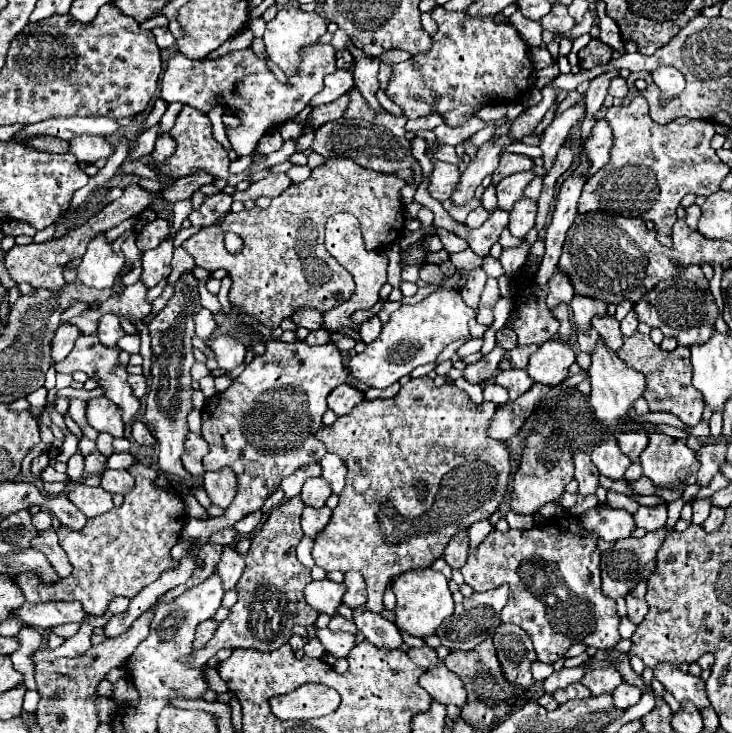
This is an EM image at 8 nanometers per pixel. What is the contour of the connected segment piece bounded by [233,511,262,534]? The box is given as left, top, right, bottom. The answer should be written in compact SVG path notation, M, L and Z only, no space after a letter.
M260 511L245 516L242 520L238 521L233 527L239 533L252 533L257 529L262 518Z

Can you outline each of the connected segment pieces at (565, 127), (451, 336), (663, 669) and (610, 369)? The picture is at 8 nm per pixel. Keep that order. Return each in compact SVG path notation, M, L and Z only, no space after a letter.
M582 95L582 101L578 101L570 109L556 113L552 123L544 129L542 139L540 139L540 149L542 149L542 161L544 161L546 173L552 169L556 153L562 147L562 143L566 141L566 137L570 135L572 127L576 123L580 123L584 119L584 115L586 115L586 95Z
M438 289L430 293L416 305L402 305L392 313L390 323L382 327L382 333L376 341L366 345L366 351L354 355L348 363L352 375L362 381L366 387L386 389L388 385L400 381L400 377L408 375L418 365L432 363L446 345L458 339L468 337L468 321L474 317L474 309L470 309L458 289Z
M660 663L660 667L656 667L654 671L654 677L664 685L668 693L672 693L672 697L678 703L690 701L698 709L710 707L710 699L706 695L706 683L702 677L682 673L676 667L668 667L668 663Z
M598 341L596 351L592 353L592 365L588 367L592 393L590 393L590 407L594 409L598 421L602 421L606 427L618 427L624 417L630 413L634 401L642 397L646 389L646 379L636 369L628 367L620 357L604 347L604 343Z

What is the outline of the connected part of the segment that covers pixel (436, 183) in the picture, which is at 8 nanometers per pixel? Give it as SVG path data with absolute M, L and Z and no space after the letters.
M436 161L434 163L434 171L432 171L432 177L430 177L430 195L438 201L446 201L450 199L456 183L460 179L460 171L456 165L450 165L450 163L442 163L442 161Z

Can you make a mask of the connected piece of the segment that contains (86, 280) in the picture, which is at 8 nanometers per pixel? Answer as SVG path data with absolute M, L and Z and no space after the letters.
M100 233L88 243L84 259L78 267L78 279L86 287L106 289L114 285L122 267L124 267L124 255L114 253L110 243L104 239L104 233Z

